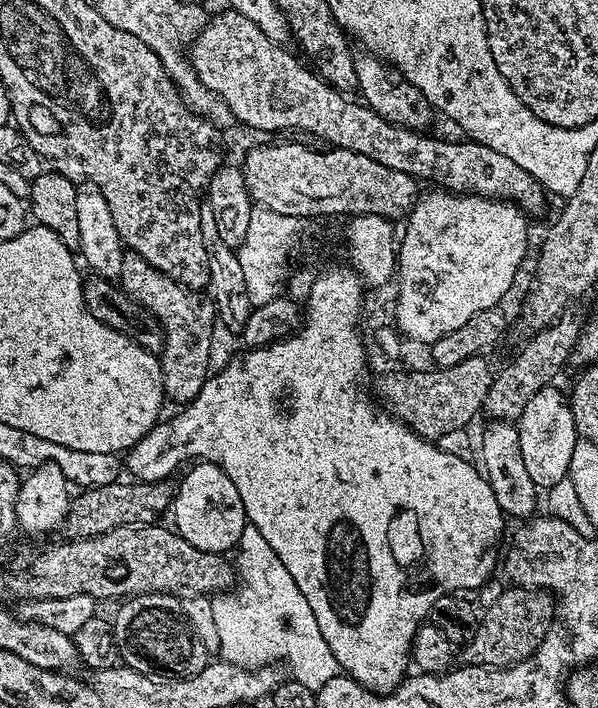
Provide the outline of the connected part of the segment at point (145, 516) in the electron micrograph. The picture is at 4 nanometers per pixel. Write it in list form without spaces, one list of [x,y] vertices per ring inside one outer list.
[[[157,480],[154,484],[145,484],[143,482],[128,482],[124,484],[117,482],[115,484],[104,485],[101,488],[89,488],[81,491],[80,497],[73,499],[68,505],[68,514],[64,517],[62,525],[63,531],[68,531],[67,535],[74,540],[85,540],[98,534],[106,534],[115,528],[130,528],[134,524],[155,524],[161,518],[160,515],[167,513],[172,507],[174,499],[174,488],[168,480]]]

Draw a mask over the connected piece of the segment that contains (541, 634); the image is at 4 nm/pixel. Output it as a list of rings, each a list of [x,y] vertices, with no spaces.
[[[513,585],[503,589],[493,606],[486,608],[470,643],[464,648],[465,665],[507,668],[531,659],[555,620],[556,600],[544,589]]]

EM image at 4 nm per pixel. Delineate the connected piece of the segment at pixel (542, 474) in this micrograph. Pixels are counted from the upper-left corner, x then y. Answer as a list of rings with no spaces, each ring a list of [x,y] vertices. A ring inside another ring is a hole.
[[[556,386],[538,390],[538,394],[534,394],[530,402],[526,402],[526,410],[522,410],[518,417],[518,427],[522,458],[537,489],[550,489],[570,476],[570,454],[574,454],[578,433],[572,406],[565,393],[563,396]]]

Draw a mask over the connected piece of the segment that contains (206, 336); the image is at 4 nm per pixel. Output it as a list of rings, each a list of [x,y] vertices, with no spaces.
[[[130,251],[124,253],[118,284],[150,315],[156,316],[164,327],[164,351],[158,356],[164,394],[169,401],[177,400],[180,406],[187,406],[202,390],[210,375],[212,323],[216,324],[218,320],[215,300],[203,291],[174,282],[174,278],[154,270],[150,262]]]

